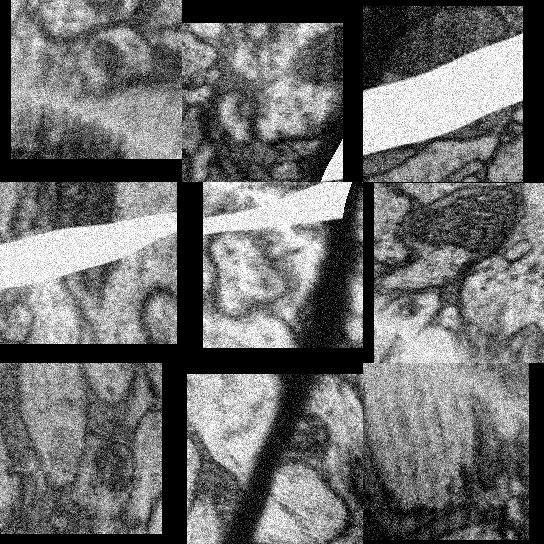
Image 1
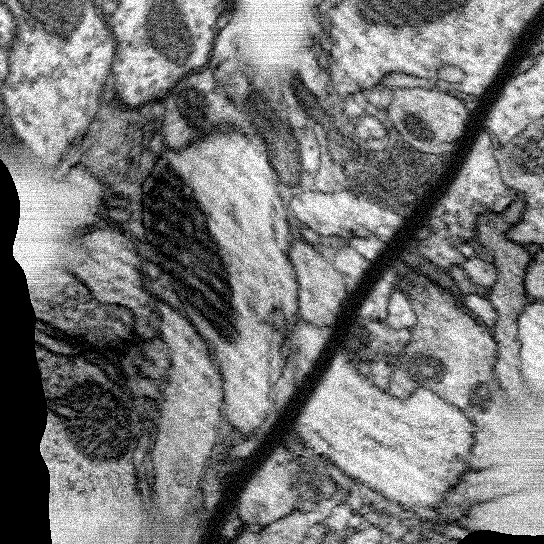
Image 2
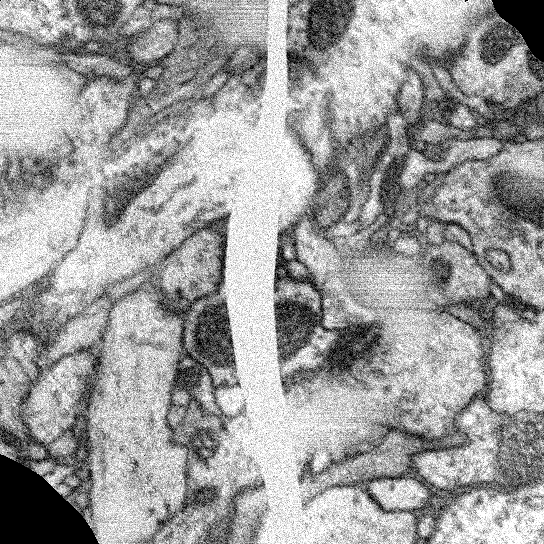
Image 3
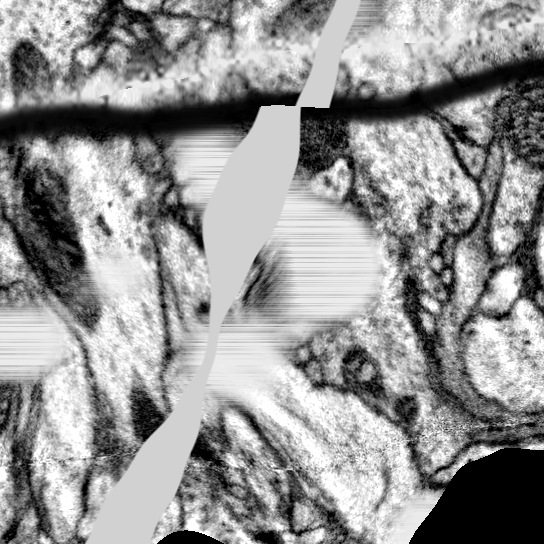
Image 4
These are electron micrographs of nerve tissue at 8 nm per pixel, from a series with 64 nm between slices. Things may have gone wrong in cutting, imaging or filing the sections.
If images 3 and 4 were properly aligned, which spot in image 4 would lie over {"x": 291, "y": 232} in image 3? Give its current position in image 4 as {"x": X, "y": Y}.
{"x": 153, "y": 175}

